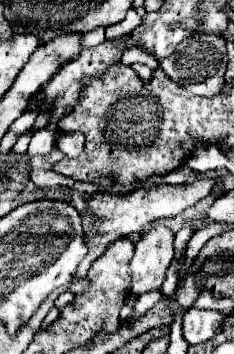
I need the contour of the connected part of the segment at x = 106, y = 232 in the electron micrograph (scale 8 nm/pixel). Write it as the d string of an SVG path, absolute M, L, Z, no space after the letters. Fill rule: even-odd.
M201 178L201 180L195 180L191 184L179 184L179 186L157 184L157 186L137 188L129 194L95 194L89 202L89 212L83 214L83 232L87 236L89 252L77 268L77 276L87 276L87 270L91 268L91 264L117 238L137 234L137 232L141 232L141 228L145 228L147 224L151 224L155 220L163 220L163 218L181 214L185 208L203 200L205 196L209 196L213 192L215 184L217 184L217 180L213 180L213 178Z

